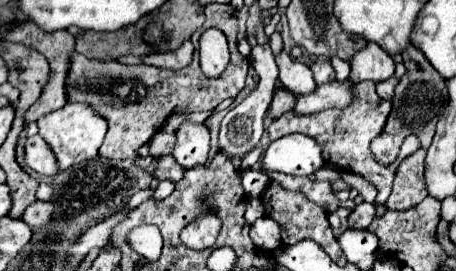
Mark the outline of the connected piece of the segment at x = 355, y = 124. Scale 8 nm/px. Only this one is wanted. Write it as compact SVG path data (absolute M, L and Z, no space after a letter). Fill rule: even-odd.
M359 82L355 86L355 92L357 92L357 100L343 110L331 108L331 110L315 112L311 116L295 116L295 112L293 114L289 112L289 114L281 116L279 120L275 120L269 126L269 136L271 136L271 140L281 138L285 134L293 134L293 132L301 132L301 134L311 136L321 146L325 162L329 162L337 168L361 174L363 178L373 182L379 190L375 204L385 204L387 196L391 194L391 182L393 182L395 168L401 163L401 160L405 159L407 154L411 154L413 150L419 148L419 140L417 136L406 137L397 159L392 164L385 164L385 166L379 164L375 160L375 156L371 156L371 140L375 136L379 136L379 132L383 132L383 124L387 122L387 116L391 114L391 102L379 98L375 84L371 84L371 82Z

